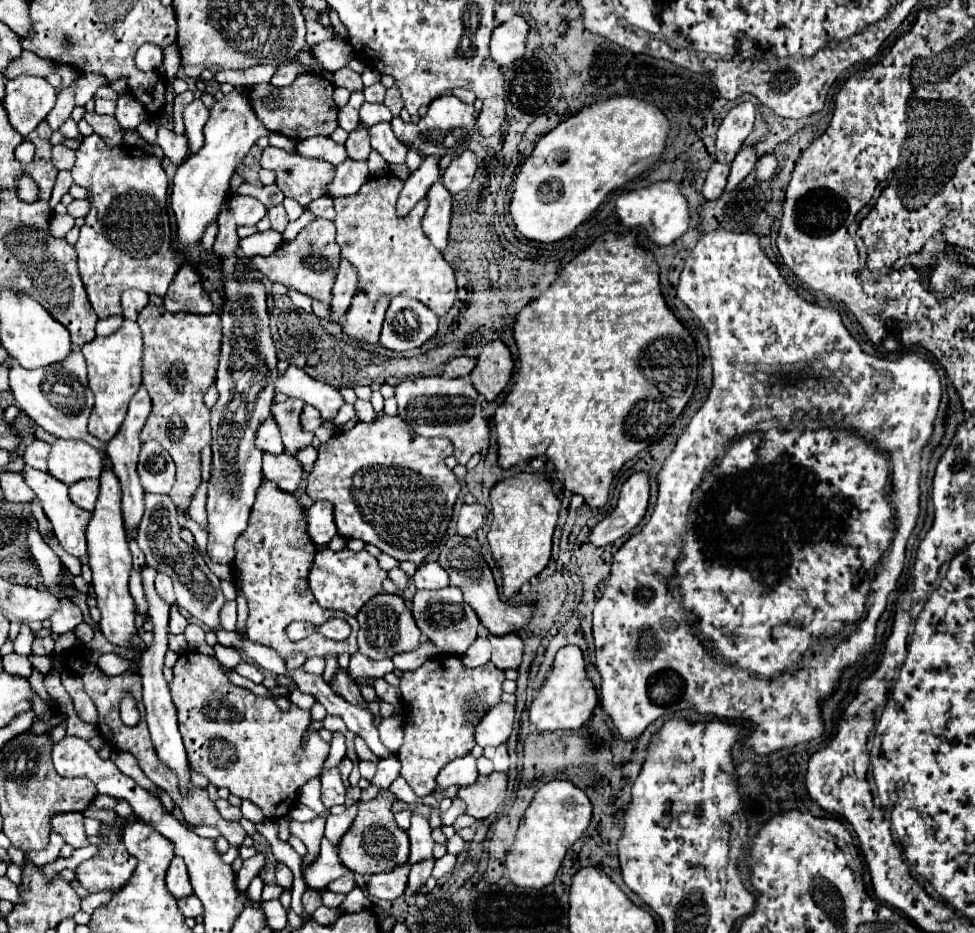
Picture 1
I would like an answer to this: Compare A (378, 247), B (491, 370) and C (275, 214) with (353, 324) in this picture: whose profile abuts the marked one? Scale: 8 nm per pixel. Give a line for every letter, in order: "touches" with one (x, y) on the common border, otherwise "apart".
A: touches (369, 297)
B: apart
C: apart

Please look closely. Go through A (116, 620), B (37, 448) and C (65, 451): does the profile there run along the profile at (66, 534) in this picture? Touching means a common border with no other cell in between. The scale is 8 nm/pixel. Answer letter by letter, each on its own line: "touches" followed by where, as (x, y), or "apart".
A: touches (85, 533)
B: touches (35, 468)
C: touches (56, 478)

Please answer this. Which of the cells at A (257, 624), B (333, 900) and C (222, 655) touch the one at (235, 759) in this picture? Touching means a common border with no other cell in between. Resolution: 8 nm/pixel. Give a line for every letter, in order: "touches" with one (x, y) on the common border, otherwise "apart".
A: apart
B: apart
C: touches (217, 661)

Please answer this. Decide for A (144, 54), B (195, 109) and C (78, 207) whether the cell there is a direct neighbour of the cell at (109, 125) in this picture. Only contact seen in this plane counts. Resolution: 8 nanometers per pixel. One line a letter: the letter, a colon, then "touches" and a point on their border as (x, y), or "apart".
A: apart
B: apart
C: apart

